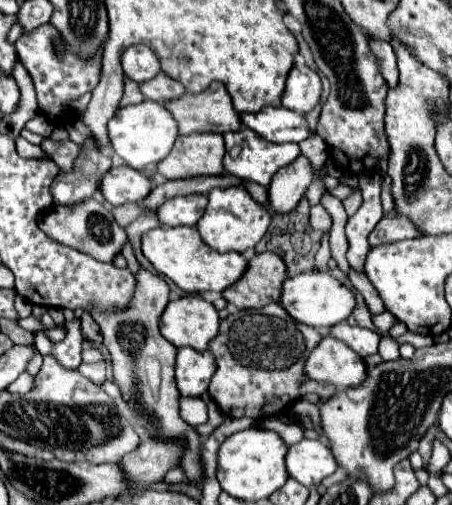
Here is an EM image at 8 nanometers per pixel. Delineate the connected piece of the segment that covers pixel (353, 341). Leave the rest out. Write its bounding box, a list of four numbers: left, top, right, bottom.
[328,321,380,357]

